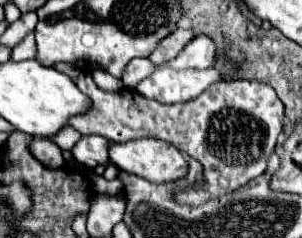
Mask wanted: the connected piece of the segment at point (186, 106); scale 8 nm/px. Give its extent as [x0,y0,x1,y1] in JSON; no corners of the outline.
[70,73,284,205]

